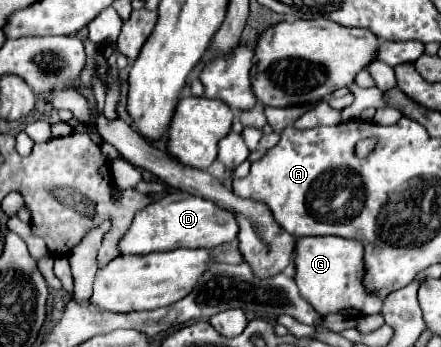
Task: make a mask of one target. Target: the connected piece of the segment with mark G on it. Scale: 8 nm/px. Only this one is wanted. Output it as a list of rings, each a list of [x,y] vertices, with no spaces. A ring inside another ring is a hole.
[[[307,236],[295,248],[299,294],[321,314],[367,316],[381,312],[381,298],[363,286],[363,242],[339,236]]]

